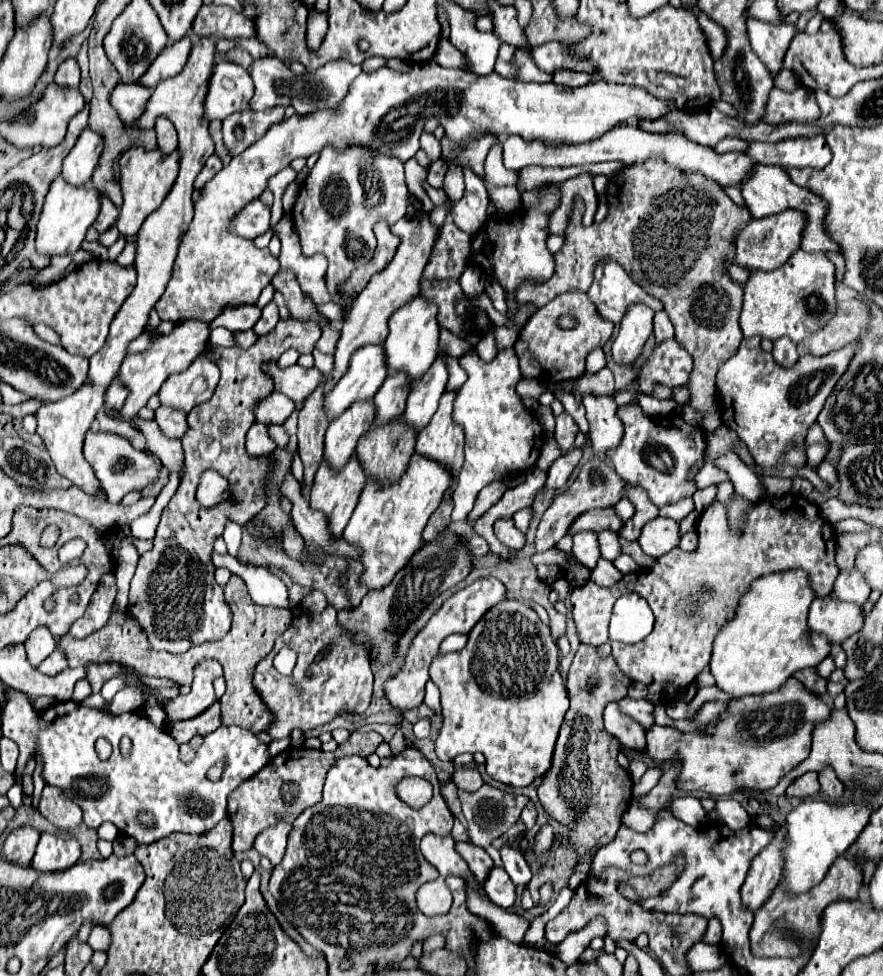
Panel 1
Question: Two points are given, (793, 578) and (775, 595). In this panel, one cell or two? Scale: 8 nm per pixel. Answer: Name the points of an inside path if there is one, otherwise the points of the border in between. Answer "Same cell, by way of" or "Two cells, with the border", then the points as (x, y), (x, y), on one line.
Same cell, by way of (787, 588)

